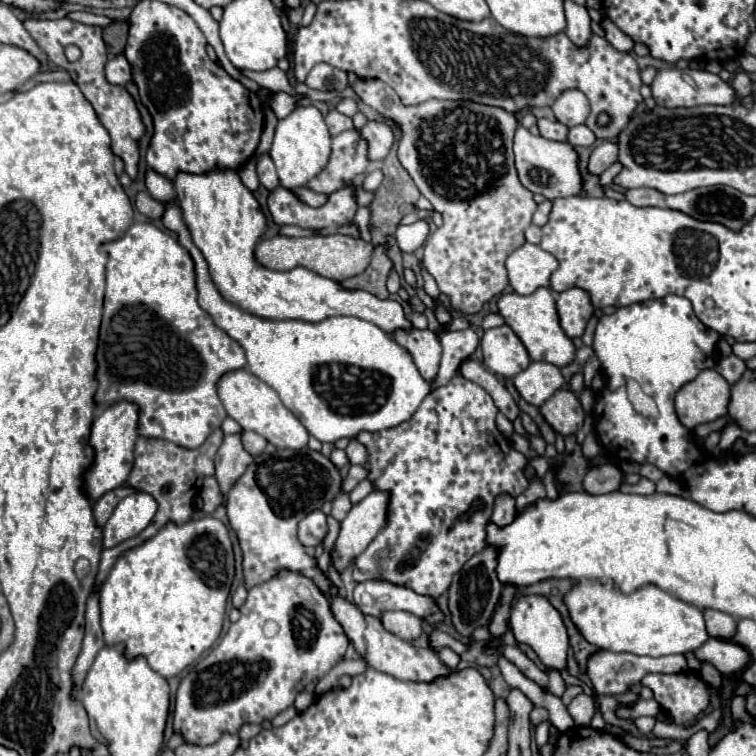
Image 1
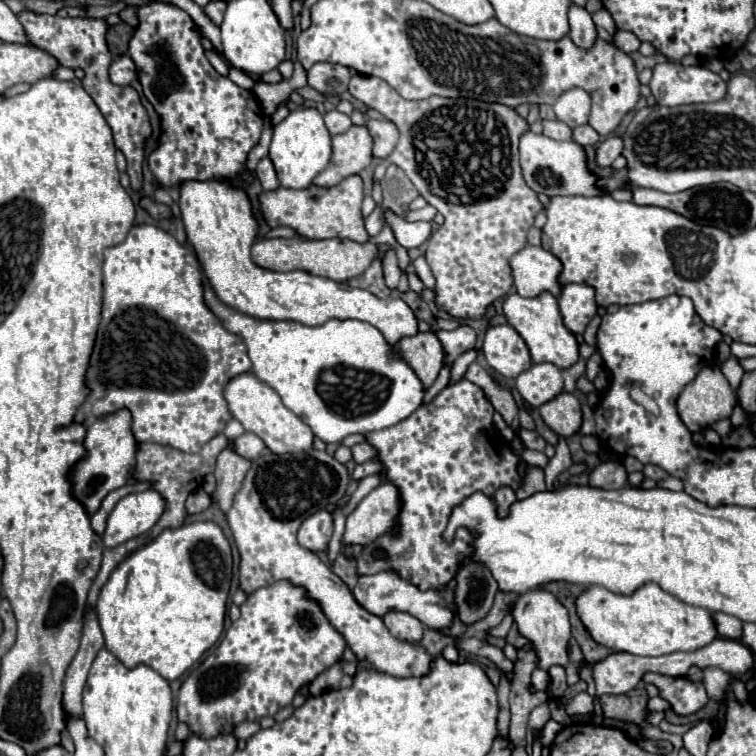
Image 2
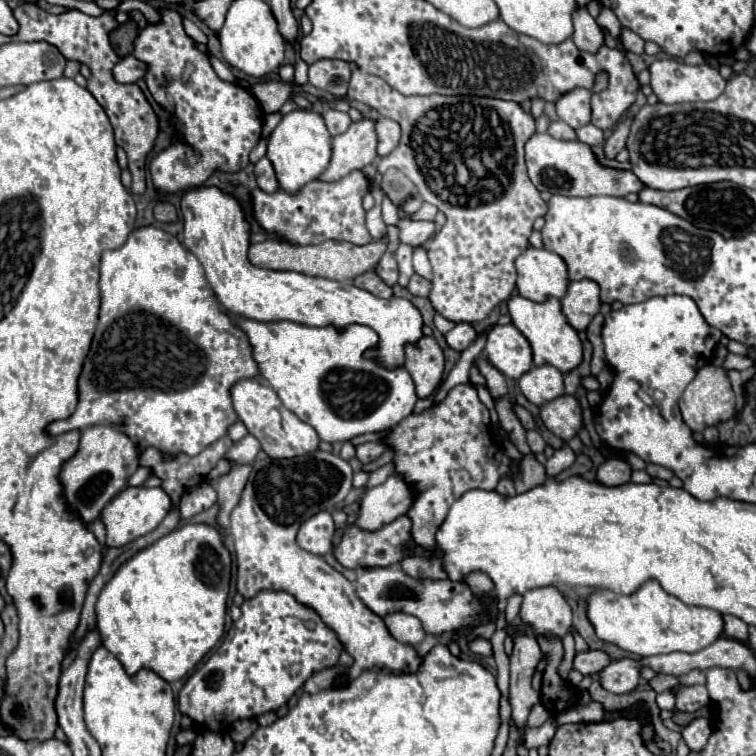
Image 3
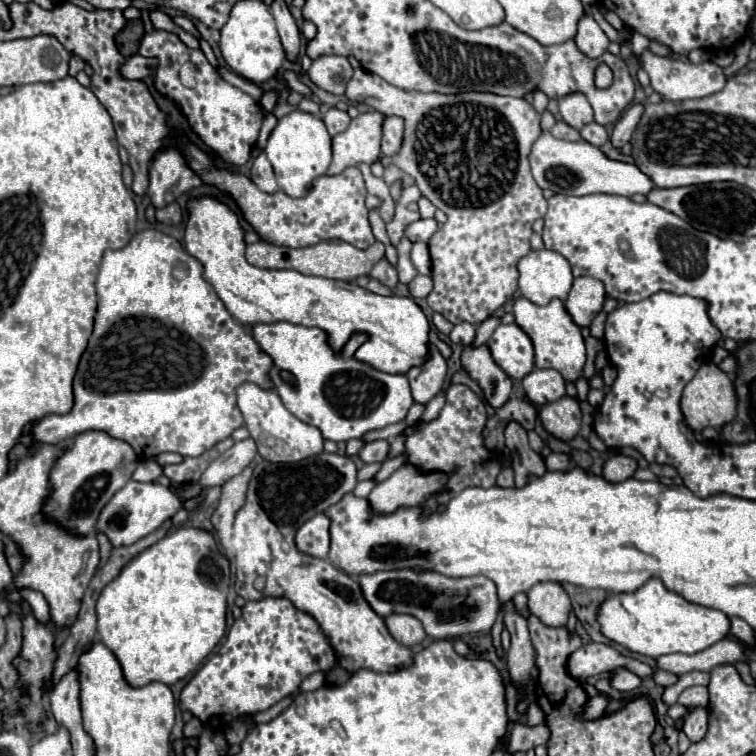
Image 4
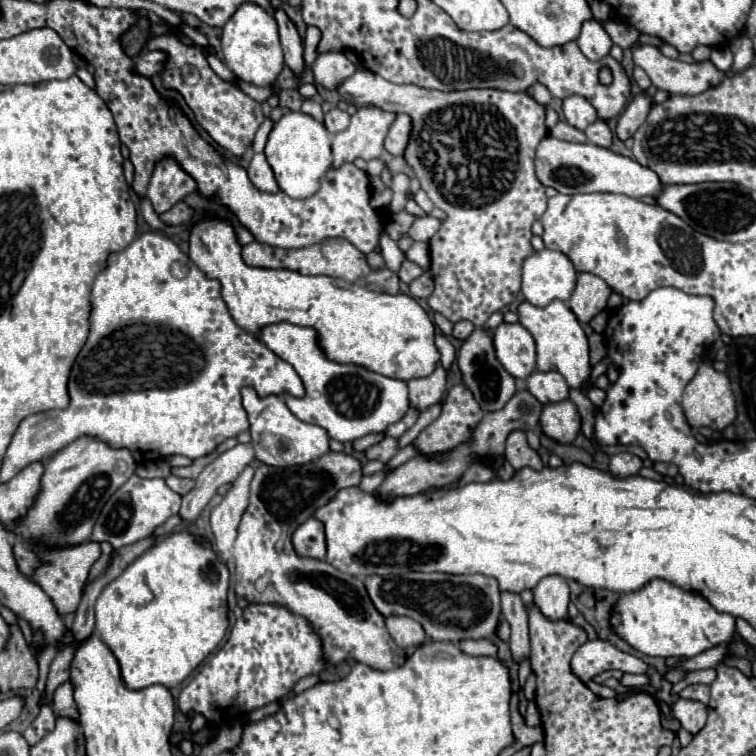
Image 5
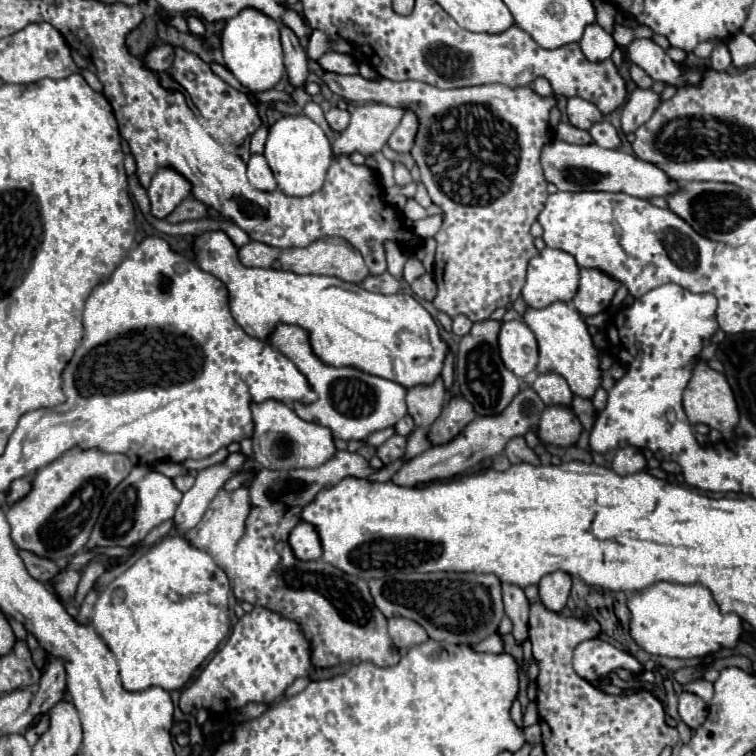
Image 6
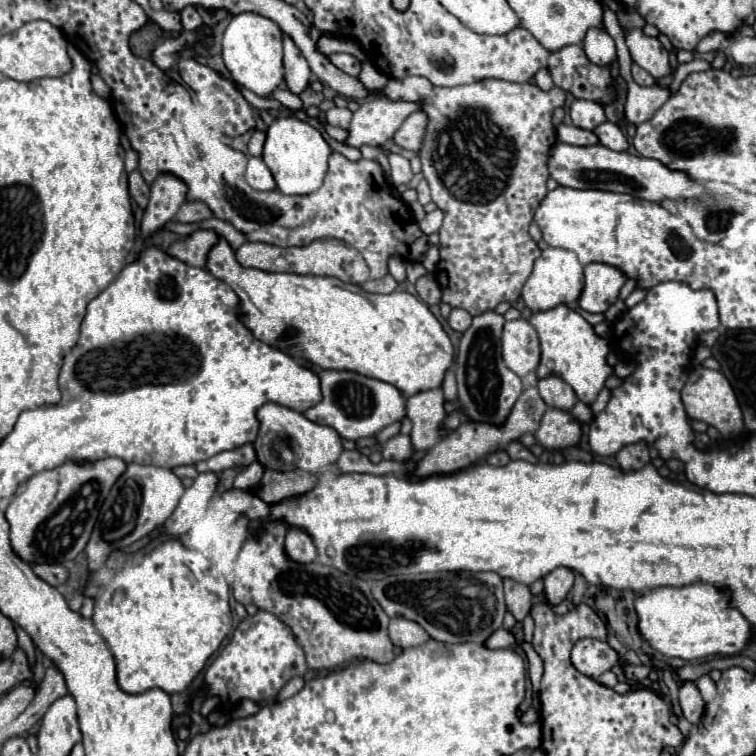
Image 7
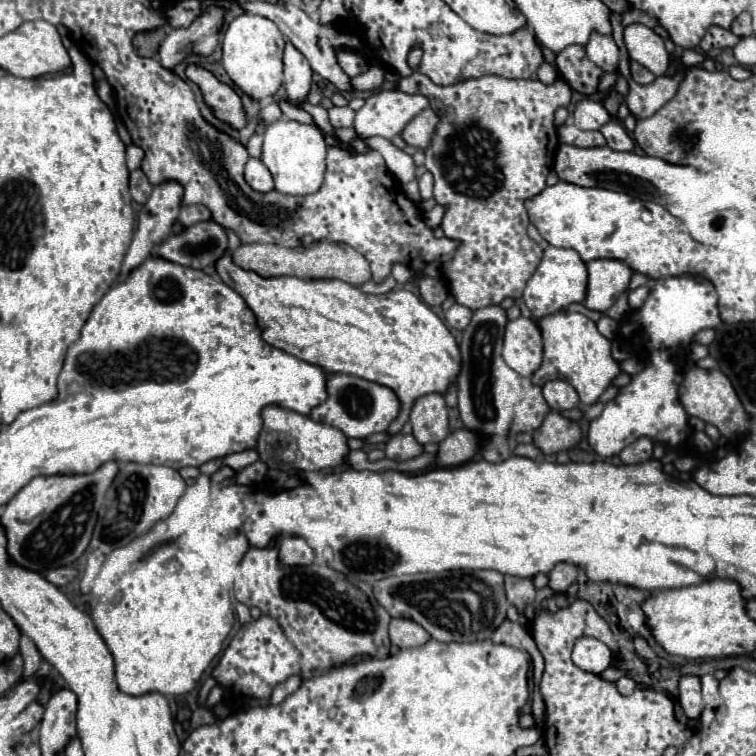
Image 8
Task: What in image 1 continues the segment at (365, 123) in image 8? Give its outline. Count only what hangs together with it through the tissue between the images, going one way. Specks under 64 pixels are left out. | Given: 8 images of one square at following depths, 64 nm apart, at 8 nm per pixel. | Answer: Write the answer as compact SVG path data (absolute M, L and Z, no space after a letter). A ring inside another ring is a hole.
M352 128L332 138L332 156L328 166L308 182L308 188L320 194L332 194L368 166L368 144L360 130Z

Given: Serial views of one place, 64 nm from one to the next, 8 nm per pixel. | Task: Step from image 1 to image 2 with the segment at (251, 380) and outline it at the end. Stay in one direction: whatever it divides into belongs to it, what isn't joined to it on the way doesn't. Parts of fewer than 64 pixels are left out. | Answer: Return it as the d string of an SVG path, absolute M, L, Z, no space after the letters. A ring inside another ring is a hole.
M248 372L248 374L240 374L240 376L232 378L226 384L224 396L228 400L232 416L248 432L254 432L258 438L262 438L266 448L272 450L274 454L294 454L294 452L304 452L304 450L312 448L314 432L310 430L310 426L304 424L294 412L290 412L282 404L280 396L266 382L258 380L254 374Z

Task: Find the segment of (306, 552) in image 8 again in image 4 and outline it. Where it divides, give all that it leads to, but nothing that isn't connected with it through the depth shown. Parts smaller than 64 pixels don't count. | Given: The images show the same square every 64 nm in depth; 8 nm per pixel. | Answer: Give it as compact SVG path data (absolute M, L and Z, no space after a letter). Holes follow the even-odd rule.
M324 514L312 516L298 528L294 540L300 552L316 558L328 558L328 548L330 548L328 518Z

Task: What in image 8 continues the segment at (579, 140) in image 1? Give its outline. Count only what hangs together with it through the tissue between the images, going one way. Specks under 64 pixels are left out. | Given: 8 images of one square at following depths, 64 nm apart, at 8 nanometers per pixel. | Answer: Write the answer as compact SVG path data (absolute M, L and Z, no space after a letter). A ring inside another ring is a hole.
M610 120L608 124L604 124L604 128L600 128L600 132L604 134L606 144L608 144L612 150L632 152L634 146L636 146L636 142L630 138L630 134L628 134L616 120Z

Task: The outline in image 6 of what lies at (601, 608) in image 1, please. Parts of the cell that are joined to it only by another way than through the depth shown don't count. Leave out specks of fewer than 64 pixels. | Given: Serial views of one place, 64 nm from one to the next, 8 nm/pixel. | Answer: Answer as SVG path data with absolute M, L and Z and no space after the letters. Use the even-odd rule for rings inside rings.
M660 582L648 586L646 590L628 598L628 608L632 612L630 636L650 654L670 656L670 658L700 658L714 654L718 650L734 650L742 632L744 622L738 614L722 614L706 586L692 584L680 586L670 582Z

